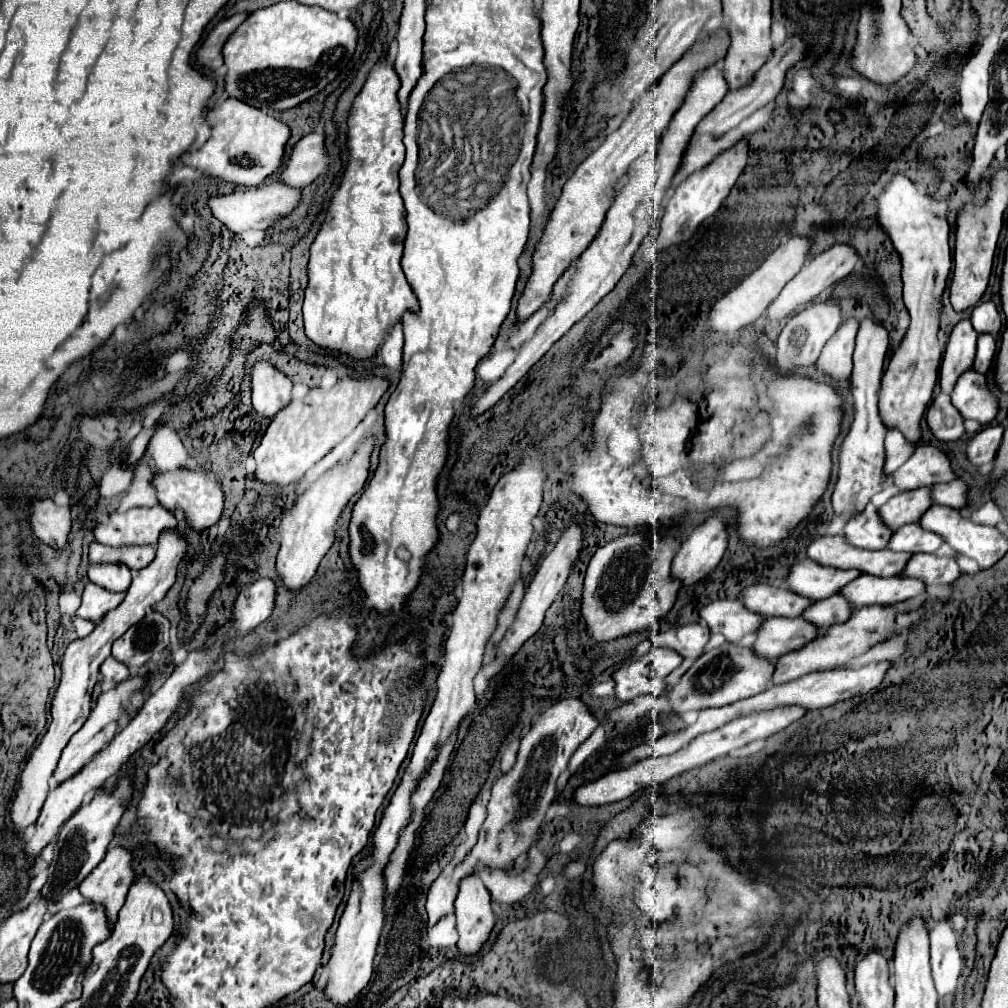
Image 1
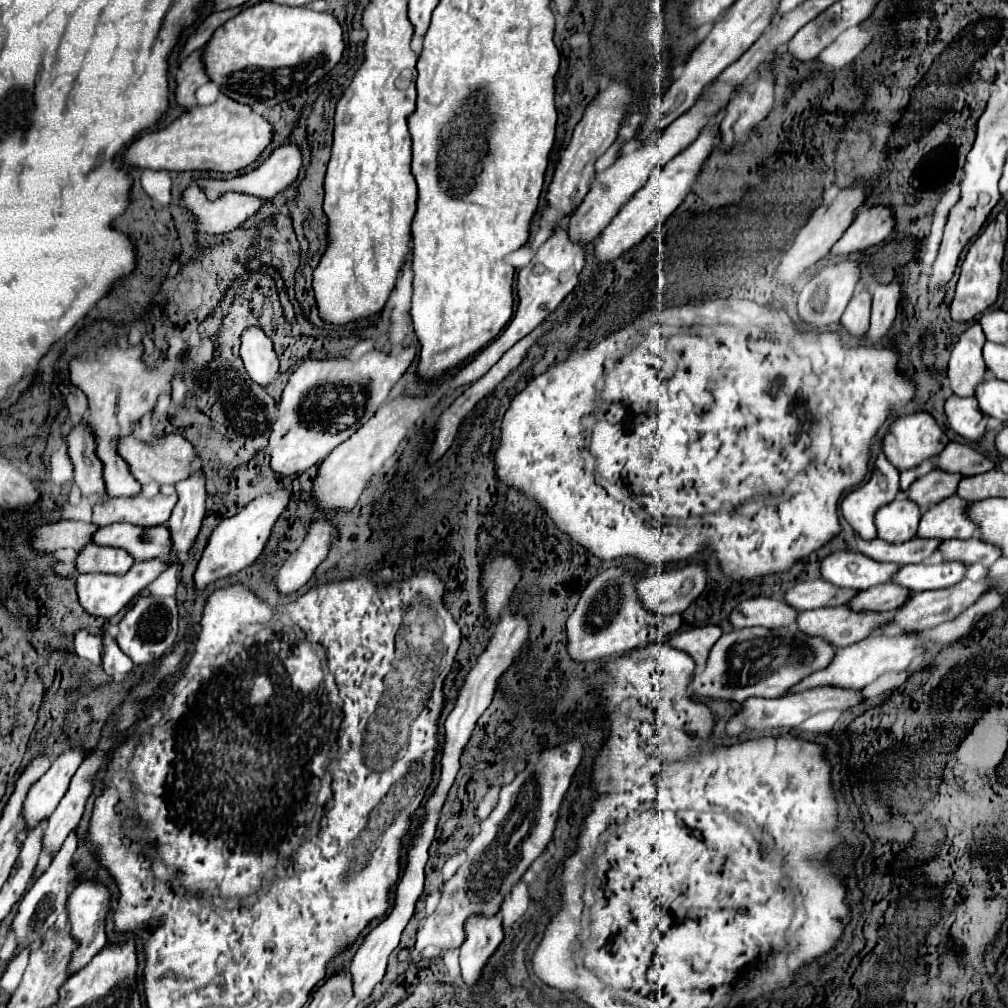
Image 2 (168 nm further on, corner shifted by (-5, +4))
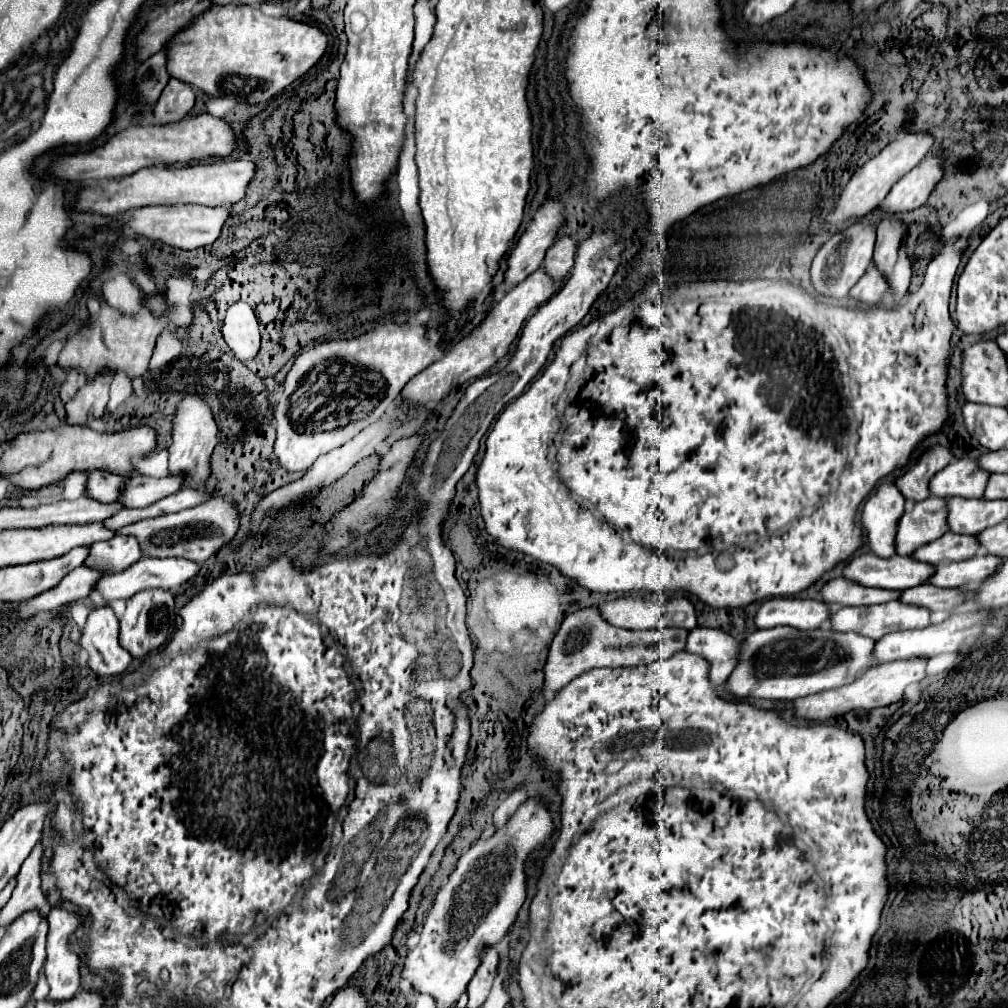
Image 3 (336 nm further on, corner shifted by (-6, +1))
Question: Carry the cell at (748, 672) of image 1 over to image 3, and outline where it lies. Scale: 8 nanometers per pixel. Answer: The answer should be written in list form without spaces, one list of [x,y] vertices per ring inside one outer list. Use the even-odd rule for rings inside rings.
[[[775,626],[757,630],[745,638],[739,652],[739,666],[731,674],[727,688],[741,698],[797,700],[821,690],[839,688],[855,682],[871,668],[875,642],[855,632],[835,630],[797,630],[793,626]]]

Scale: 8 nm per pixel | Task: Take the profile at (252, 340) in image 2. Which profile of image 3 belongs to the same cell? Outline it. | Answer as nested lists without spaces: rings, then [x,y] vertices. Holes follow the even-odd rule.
[[[235,302],[229,306],[223,322],[221,322],[221,334],[227,342],[227,346],[233,350],[233,354],[245,362],[257,356],[261,346],[259,336],[259,320],[255,318],[255,312],[245,302]]]

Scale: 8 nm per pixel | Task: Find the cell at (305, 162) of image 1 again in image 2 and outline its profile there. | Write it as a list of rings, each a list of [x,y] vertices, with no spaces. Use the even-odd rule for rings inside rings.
[[[284,143],[278,149],[274,149],[272,155],[260,167],[256,167],[254,171],[250,171],[246,175],[240,175],[240,177],[234,177],[234,179],[228,179],[228,181],[200,179],[198,185],[202,189],[206,189],[206,193],[210,195],[210,199],[216,199],[222,191],[246,191],[250,195],[254,193],[254,195],[260,195],[260,197],[270,199],[270,197],[278,195],[280,191],[284,191],[286,187],[290,187],[298,179],[300,167],[302,167],[302,149],[300,149],[300,145],[296,145],[296,143]]]

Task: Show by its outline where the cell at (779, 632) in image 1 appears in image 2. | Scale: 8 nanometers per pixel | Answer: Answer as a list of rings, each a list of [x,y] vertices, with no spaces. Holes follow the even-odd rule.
[[[830,607],[830,609],[812,609],[802,611],[796,617],[796,629],[828,641],[834,649],[846,647],[864,639],[878,623],[886,623],[882,615],[854,615],[854,611],[846,611],[846,607]]]

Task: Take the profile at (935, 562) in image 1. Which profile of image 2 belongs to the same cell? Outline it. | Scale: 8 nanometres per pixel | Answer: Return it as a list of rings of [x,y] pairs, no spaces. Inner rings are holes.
[[[972,537],[972,539],[966,539],[966,541],[950,539],[946,543],[940,543],[938,551],[940,551],[944,561],[958,561],[958,563],[964,563],[964,565],[980,563],[986,569],[1000,557],[998,547],[988,547],[978,537]]]

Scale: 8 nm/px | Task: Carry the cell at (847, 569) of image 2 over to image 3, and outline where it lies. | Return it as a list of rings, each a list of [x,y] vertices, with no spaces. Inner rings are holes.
[[[873,554],[855,556],[843,570],[843,576],[857,584],[889,590],[907,590],[913,586],[921,586],[933,574],[933,564],[919,562],[909,556],[879,558]]]

